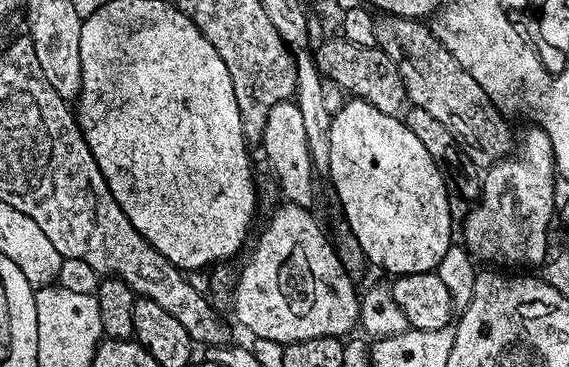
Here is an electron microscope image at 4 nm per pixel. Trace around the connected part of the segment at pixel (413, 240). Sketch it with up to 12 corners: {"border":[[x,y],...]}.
{"border":[[349,99],[328,180],[370,266],[432,273],[451,193],[401,117]]}

